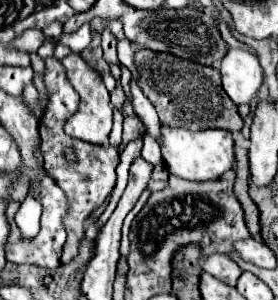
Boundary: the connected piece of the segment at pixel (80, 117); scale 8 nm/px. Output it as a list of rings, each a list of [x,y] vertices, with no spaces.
[[[70,54],[62,60],[68,80],[74,86],[74,90],[80,94],[80,106],[78,112],[66,122],[64,130],[68,136],[90,142],[90,144],[98,144],[98,146],[106,146],[108,144],[108,134],[112,130],[112,108],[110,108],[110,94],[102,82],[102,76],[80,56],[80,54]]]

